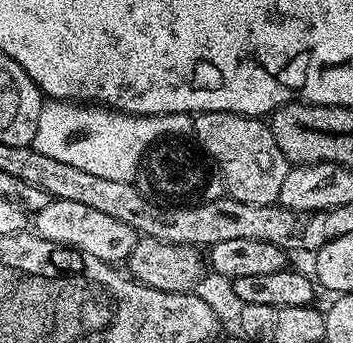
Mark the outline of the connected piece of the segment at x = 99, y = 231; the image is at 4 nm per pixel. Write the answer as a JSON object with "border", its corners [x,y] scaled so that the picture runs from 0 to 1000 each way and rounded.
{"border":[[[144,577],[133,589],[122,589],[91,627],[91,673],[110,697],[130,697],[139,708],[161,708],[221,738],[235,732],[289,767],[317,764],[334,741],[346,741],[346,749],[365,746],[380,723],[382,665],[337,630],[309,630],[306,621],[252,606],[221,586]]]}

